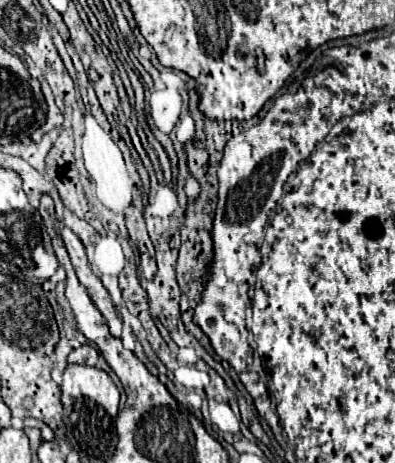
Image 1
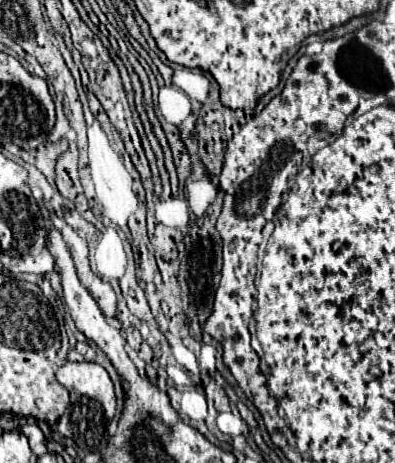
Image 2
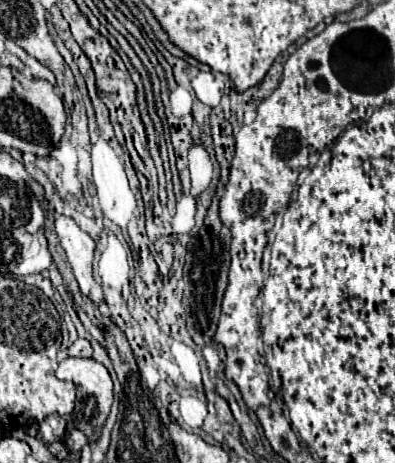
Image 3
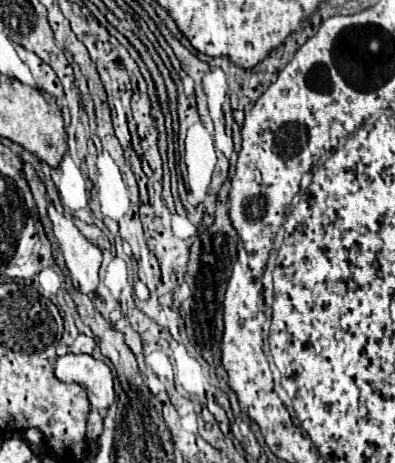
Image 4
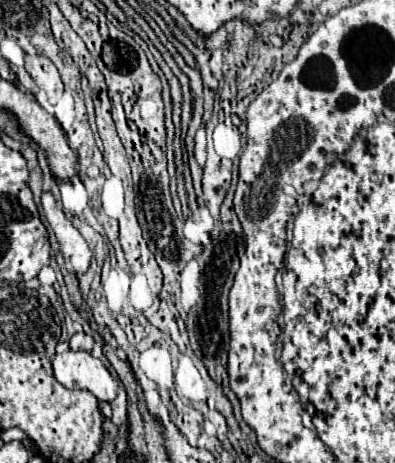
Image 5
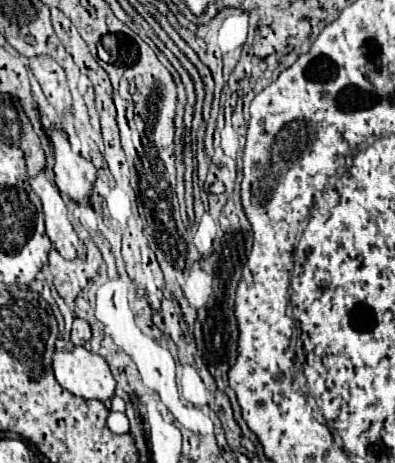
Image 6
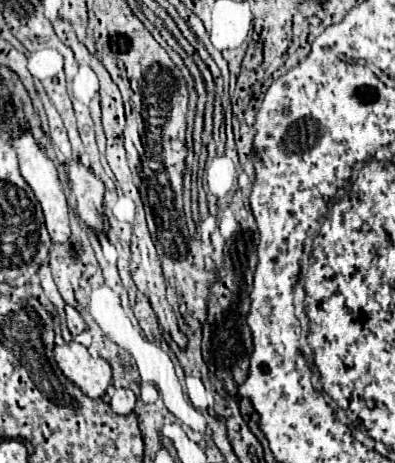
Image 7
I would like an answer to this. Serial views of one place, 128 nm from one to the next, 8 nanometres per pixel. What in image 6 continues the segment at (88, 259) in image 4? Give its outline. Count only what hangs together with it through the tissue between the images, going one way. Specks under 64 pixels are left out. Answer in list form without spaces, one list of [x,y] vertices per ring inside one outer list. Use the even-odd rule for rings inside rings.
[[[42,170],[38,176],[30,178],[30,186],[32,190],[38,194],[38,198],[42,200],[44,206],[44,216],[46,216],[46,234],[52,240],[52,244],[56,246],[56,250],[72,260],[76,256],[76,246],[78,246],[78,236],[68,220],[68,212],[66,212],[66,204],[56,188],[56,184],[52,182],[52,178]]]

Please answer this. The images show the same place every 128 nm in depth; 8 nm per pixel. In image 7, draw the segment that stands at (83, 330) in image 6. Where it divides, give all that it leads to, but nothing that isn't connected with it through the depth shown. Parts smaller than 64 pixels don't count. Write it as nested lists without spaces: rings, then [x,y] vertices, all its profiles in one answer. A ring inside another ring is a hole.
[[[66,304],[66,322],[68,322],[68,330],[72,332],[72,336],[76,336],[76,334],[80,334],[84,328],[86,328],[86,324],[84,324],[84,320],[82,320],[82,316],[72,308],[72,306],[68,306]]]

